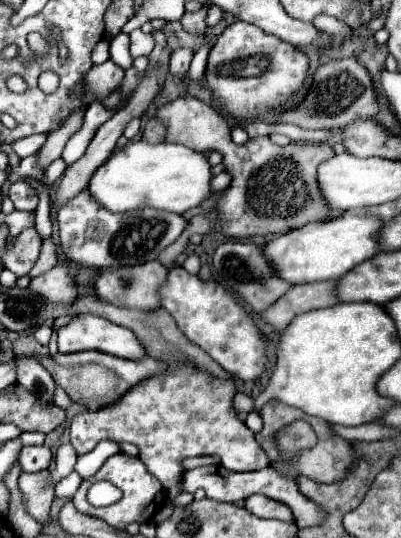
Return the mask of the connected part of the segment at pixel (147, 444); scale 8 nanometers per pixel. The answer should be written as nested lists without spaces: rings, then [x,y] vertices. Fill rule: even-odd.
[[[168,365],[164,375],[138,383],[114,405],[76,415],[70,423],[70,443],[78,455],[92,451],[104,439],[134,443],[148,471],[162,483],[166,505],[172,505],[182,493],[182,461],[188,457],[218,455],[228,471],[256,471],[268,465],[254,433],[232,409],[234,393],[234,381],[216,379],[188,365]]]

